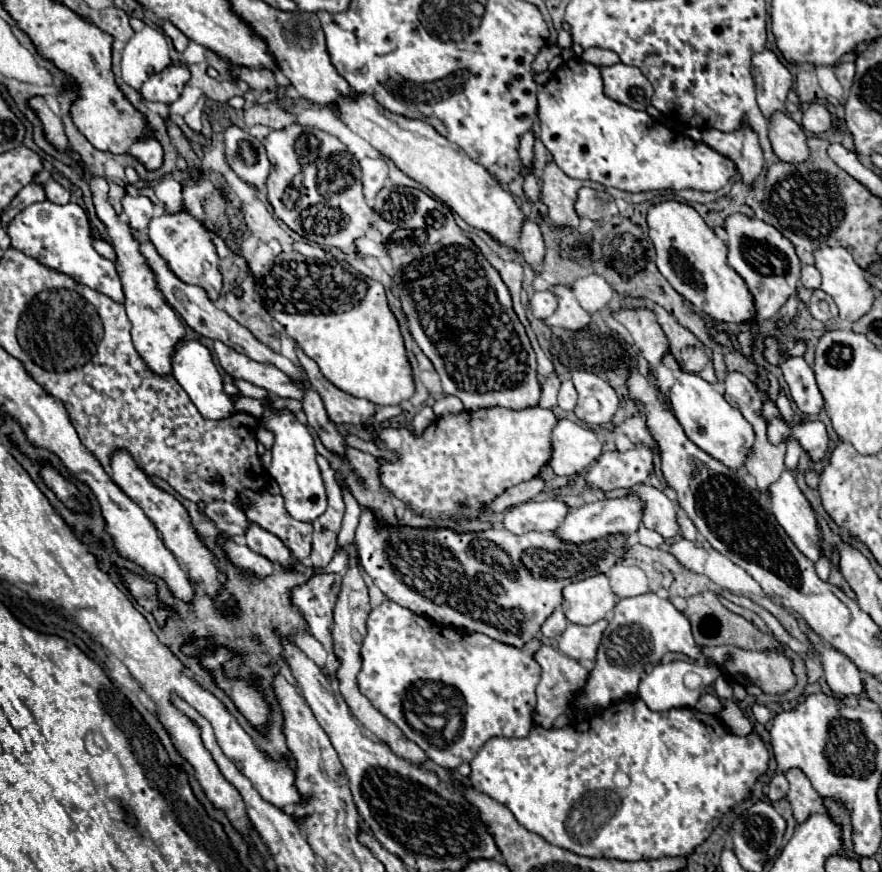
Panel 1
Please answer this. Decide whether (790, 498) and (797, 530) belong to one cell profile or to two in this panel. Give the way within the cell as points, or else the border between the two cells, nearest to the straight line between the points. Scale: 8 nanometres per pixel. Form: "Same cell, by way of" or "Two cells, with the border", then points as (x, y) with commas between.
Same cell, by way of (789, 516)

